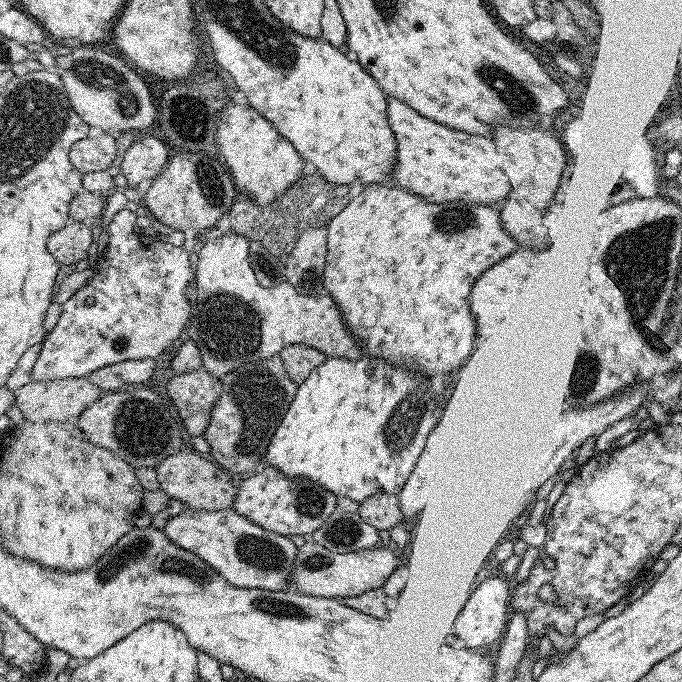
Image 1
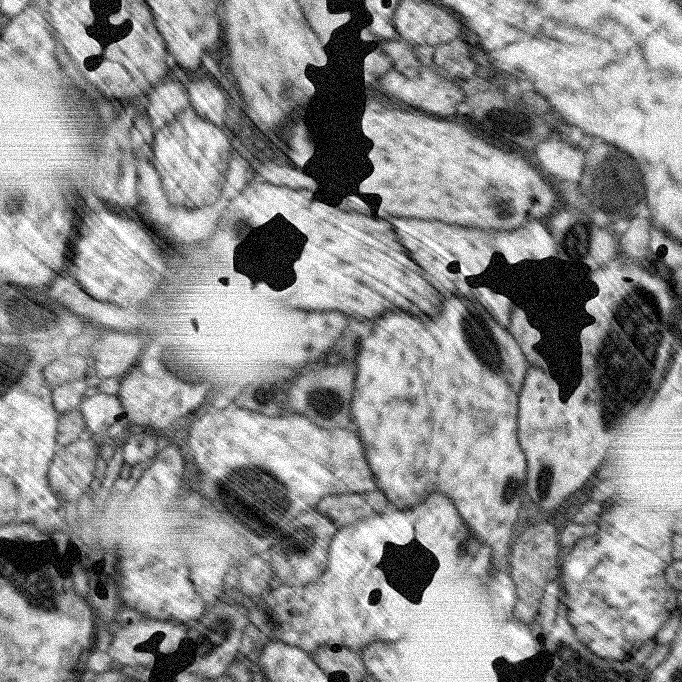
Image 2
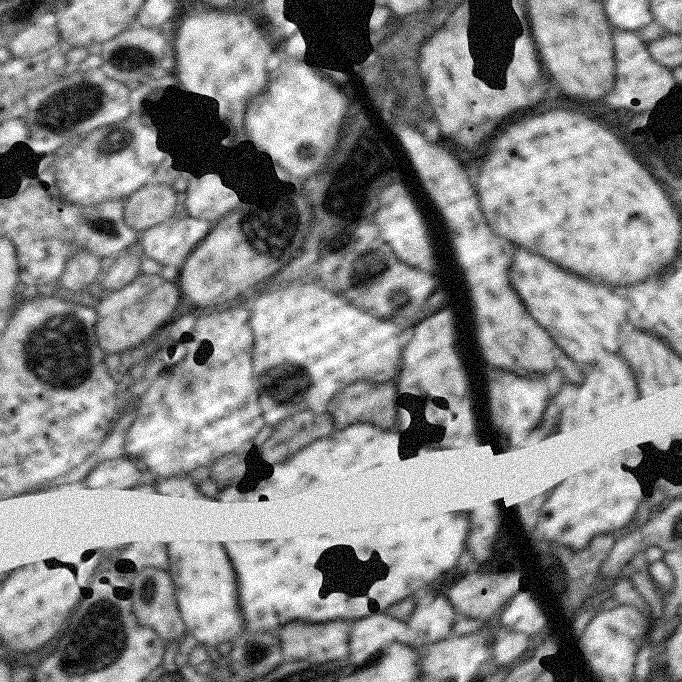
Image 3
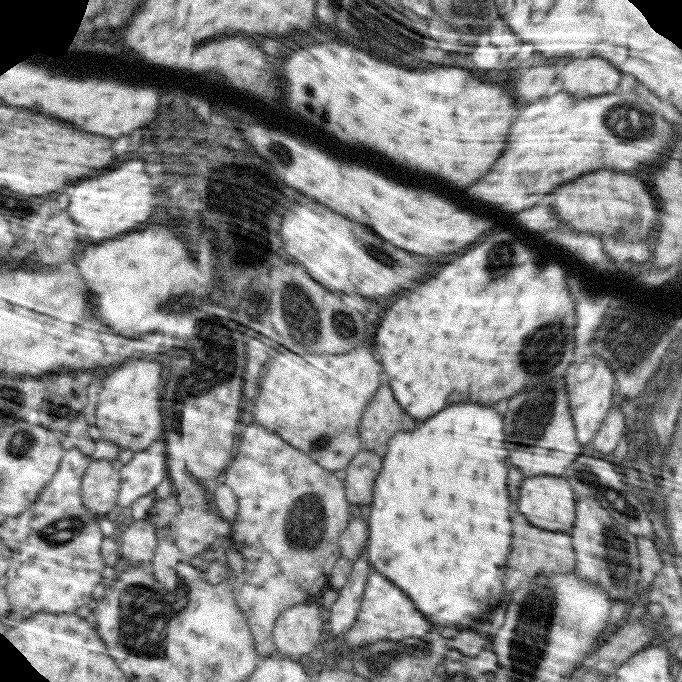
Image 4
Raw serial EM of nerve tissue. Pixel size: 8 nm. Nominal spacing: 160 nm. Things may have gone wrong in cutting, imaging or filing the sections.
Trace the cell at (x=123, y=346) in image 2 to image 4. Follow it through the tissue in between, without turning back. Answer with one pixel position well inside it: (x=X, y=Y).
(x=128, y=410)

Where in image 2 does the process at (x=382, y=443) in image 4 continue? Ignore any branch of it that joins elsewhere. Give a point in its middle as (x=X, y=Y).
(x=346, y=509)

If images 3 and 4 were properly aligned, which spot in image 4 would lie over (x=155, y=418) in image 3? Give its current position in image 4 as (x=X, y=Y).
(x=264, y=555)

